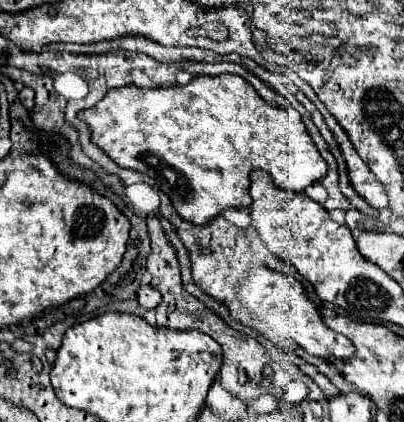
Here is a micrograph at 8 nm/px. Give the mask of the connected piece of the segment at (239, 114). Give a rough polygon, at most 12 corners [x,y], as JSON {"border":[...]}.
{"border":[[239,75],[109,89],[93,145],[205,225],[327,163]]}

